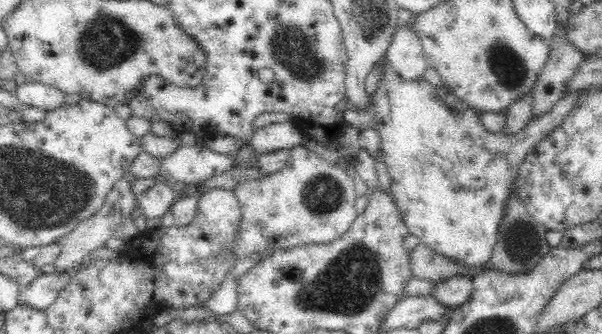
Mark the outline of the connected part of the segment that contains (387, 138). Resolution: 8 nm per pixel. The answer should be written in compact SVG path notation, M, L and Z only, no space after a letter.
M385 56L381 60L385 64L385 73L379 90L370 97L370 105L376 113L374 129L381 136L380 149L384 153L384 163L390 176L389 190L400 209L401 219L405 222L409 235L417 237L421 244L432 249L443 259L466 267L468 271L472 271L470 275L474 277L483 272L490 263L505 200L518 175L519 164L538 141L561 125L563 119L580 101L584 91L565 93L553 109L534 117L517 135L507 137L500 132L492 134L485 129L475 109L453 96L446 87L432 87L423 78L417 82L403 81L388 65Z

